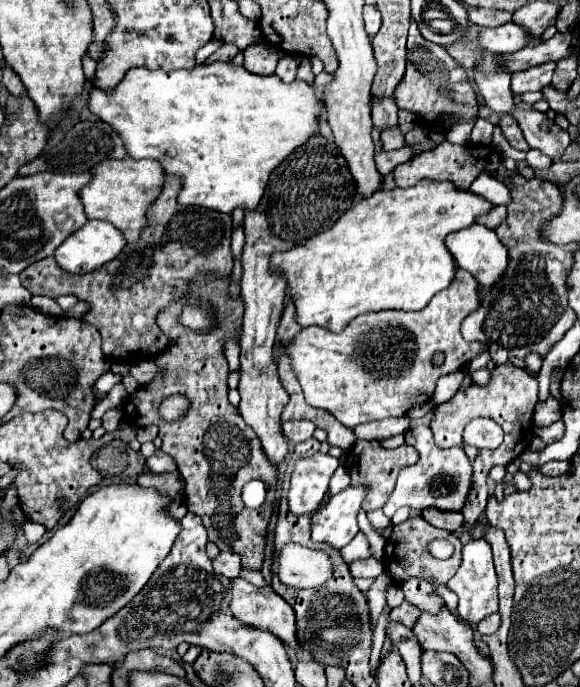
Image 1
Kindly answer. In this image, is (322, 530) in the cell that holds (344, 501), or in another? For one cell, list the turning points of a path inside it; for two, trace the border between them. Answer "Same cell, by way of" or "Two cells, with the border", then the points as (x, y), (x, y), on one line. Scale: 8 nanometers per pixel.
Same cell, by way of (335, 516)

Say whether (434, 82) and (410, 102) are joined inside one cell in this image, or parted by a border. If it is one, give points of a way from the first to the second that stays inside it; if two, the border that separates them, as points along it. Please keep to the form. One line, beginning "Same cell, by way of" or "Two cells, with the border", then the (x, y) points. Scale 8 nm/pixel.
Same cell, by way of (422, 91)

